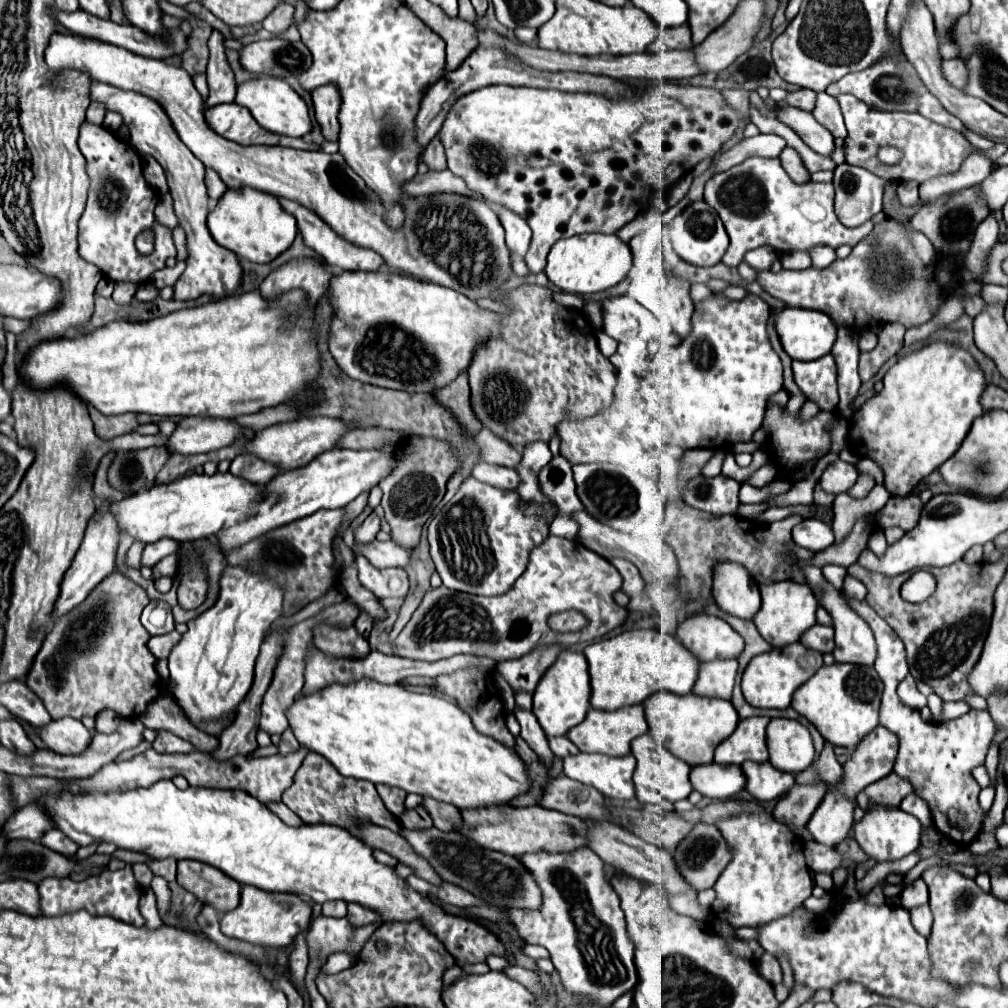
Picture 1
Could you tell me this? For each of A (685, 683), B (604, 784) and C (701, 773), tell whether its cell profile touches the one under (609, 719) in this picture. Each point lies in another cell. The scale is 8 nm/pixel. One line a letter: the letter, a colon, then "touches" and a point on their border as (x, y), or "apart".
A: touches (612, 709)
B: touches (602, 753)
C: apart

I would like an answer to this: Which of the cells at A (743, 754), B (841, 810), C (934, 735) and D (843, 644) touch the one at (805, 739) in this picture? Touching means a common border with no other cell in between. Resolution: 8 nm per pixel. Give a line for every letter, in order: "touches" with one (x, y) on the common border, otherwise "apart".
A: touches (766, 740)
B: apart
C: apart
D: apart

